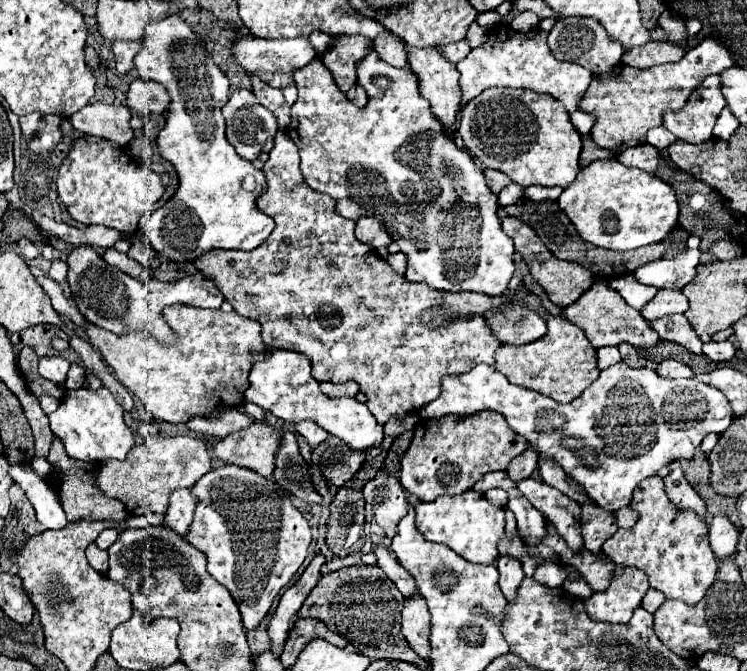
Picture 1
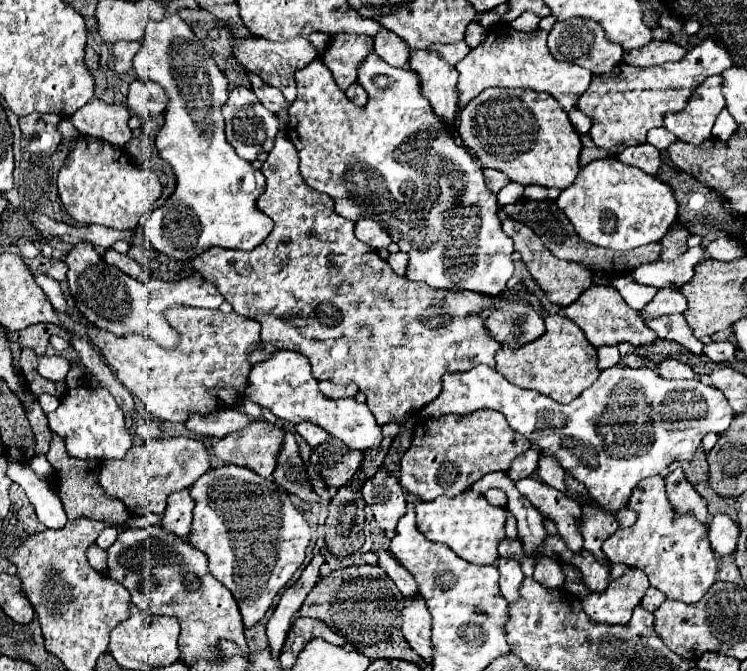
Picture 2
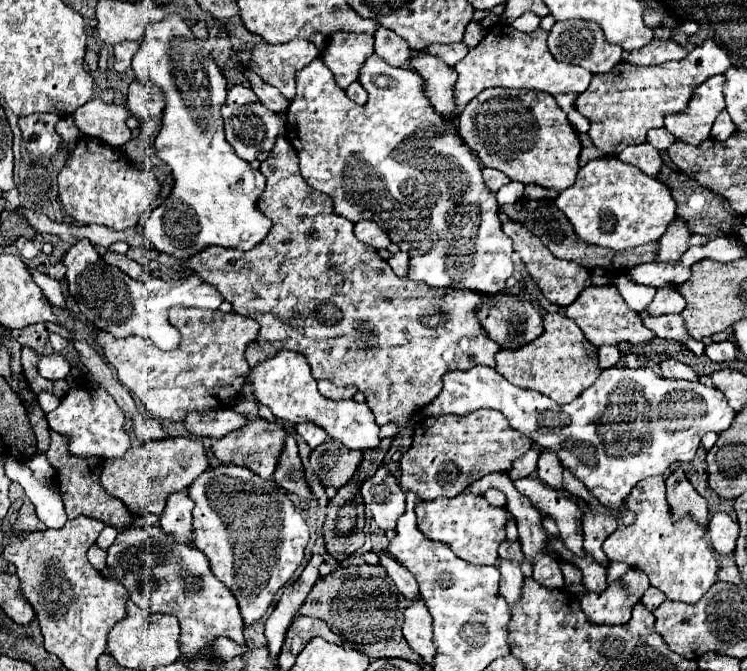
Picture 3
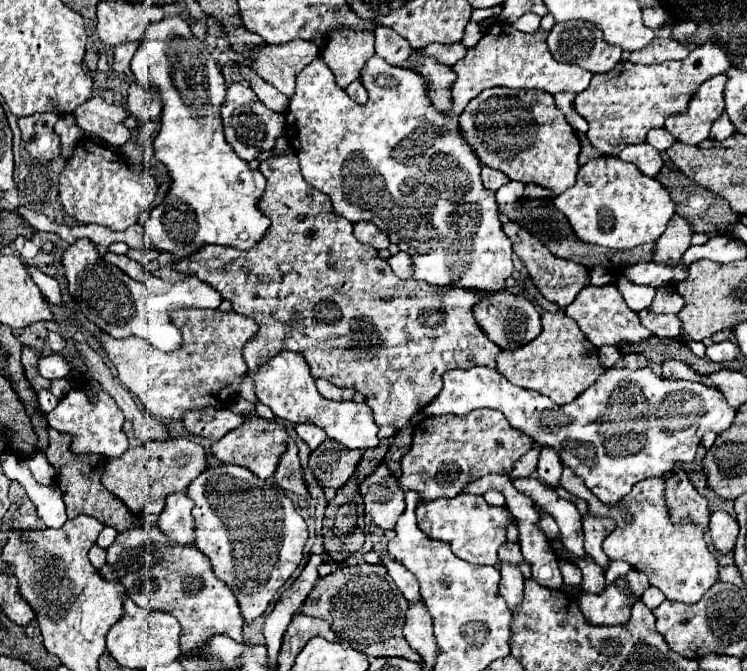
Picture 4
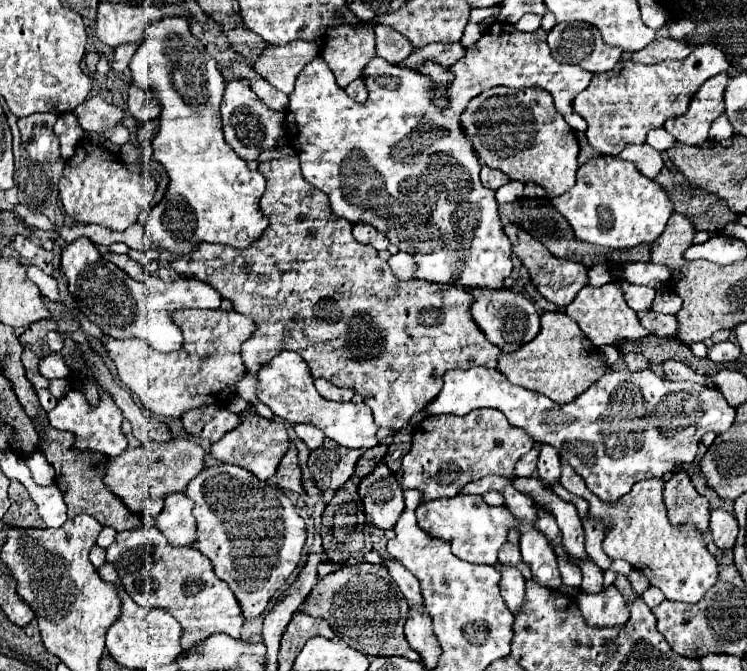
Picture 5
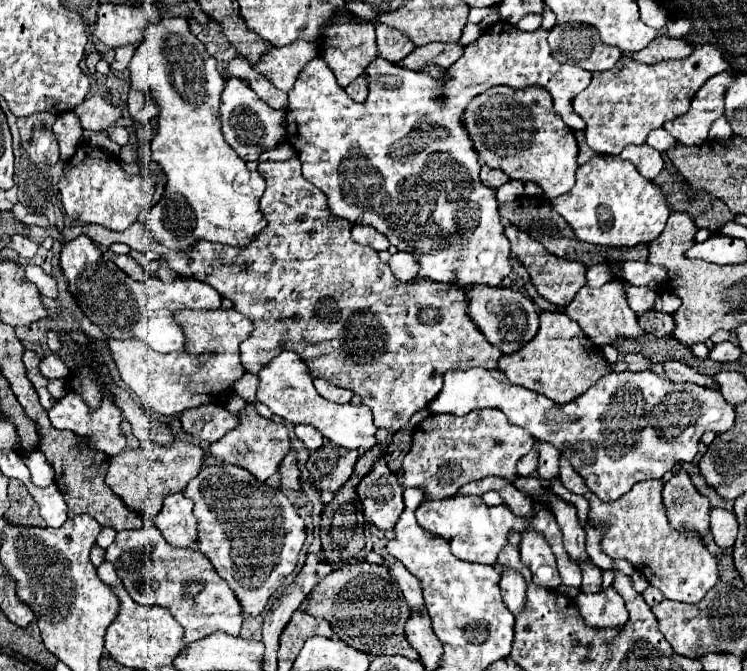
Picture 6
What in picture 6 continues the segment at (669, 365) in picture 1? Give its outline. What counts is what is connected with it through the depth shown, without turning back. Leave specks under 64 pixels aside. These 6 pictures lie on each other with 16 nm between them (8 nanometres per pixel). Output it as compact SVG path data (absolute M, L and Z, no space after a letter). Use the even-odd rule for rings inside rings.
M676 360L664 362L664 374L666 374L670 380L674 380L674 382L686 382L686 380L692 382L692 380L694 380L694 382L698 382L698 384L702 384L702 386L712 386L712 388L714 388L714 384L708 384L708 378L706 378L706 376L694 374L690 366L686 366L686 364L682 364L682 362L676 362Z

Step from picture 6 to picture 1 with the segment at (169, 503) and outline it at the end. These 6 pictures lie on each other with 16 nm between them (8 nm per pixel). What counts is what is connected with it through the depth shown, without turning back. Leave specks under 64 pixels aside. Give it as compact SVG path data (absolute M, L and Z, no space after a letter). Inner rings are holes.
M182 488L182 490L172 492L170 508L168 508L166 518L164 518L164 526L174 530L174 532L178 532L184 538L188 528L190 528L190 524L192 524L196 504L198 504L198 500L192 494L192 490Z

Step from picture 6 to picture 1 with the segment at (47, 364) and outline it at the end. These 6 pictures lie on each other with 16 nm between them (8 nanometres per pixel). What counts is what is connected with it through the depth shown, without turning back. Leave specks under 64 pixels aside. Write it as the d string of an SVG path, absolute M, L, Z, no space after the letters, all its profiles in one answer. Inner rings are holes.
M46 356L40 360L40 366L38 366L38 372L46 378L46 380L52 380L52 382L64 382L66 380L66 372L70 368L70 362L62 356Z

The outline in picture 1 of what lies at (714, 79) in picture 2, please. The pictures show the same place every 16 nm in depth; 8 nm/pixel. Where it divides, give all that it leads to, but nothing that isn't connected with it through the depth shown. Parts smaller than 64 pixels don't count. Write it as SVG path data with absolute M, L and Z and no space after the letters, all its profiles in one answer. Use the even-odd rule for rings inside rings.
M708 76L690 94L682 110L664 114L664 126L678 140L684 140L688 144L700 144L712 138L712 128L724 106L726 100L722 96L720 76Z

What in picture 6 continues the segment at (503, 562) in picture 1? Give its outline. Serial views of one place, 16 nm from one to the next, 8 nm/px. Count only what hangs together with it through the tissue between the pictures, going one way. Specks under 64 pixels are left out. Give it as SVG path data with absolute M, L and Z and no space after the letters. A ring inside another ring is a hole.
M504 568L500 590L502 590L502 598L508 610L514 616L518 616L524 610L524 602L526 602L526 580L522 578L522 574L514 568Z

